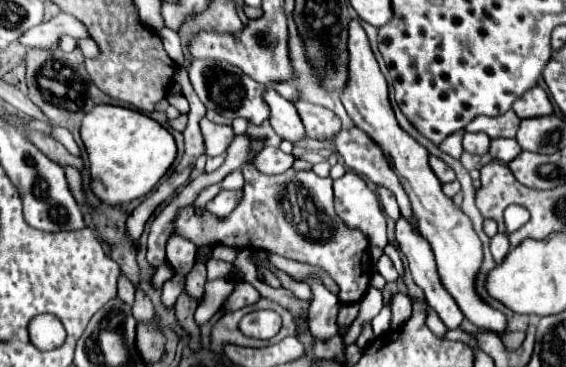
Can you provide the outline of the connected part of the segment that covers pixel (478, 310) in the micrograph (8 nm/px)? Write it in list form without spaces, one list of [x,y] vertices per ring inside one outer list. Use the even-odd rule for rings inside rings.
[[[352,20],[348,24],[348,82],[342,90],[342,104],[348,112],[348,116],[354,120],[354,124],[370,134],[378,146],[386,152],[386,158],[390,162],[390,168],[406,188],[406,194],[410,198],[414,216],[418,218],[420,234],[430,242],[432,252],[436,256],[438,274],[442,278],[442,284],[450,292],[450,296],[456,300],[458,308],[462,310],[464,318],[470,320],[474,326],[482,330],[496,332],[498,336],[506,334],[506,316],[500,310],[494,310],[488,306],[476,292],[476,276],[482,266],[482,242],[476,236],[470,218],[454,206],[454,202],[442,192],[442,184],[438,182],[436,174],[428,166],[428,154],[426,148],[420,146],[412,136],[408,136],[396,122],[394,112],[390,108],[388,100],[388,84],[384,74],[378,68],[378,62],[370,50],[368,36],[360,24],[360,20]]]

